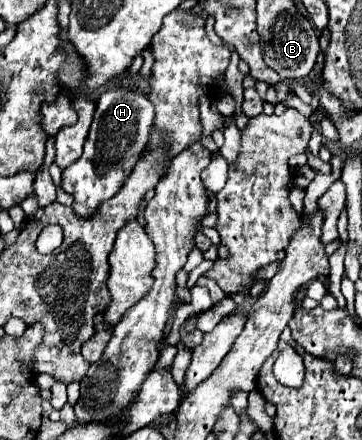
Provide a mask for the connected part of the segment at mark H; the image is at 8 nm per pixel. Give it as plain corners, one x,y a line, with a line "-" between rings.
109,88
101,94
89,136
83,146
83,156
69,164
61,174
61,188
75,198
71,206
75,214
85,218
87,214
93,214
103,200
119,192
123,180
129,176
129,170
135,166
147,146
153,118
155,108
145,92

